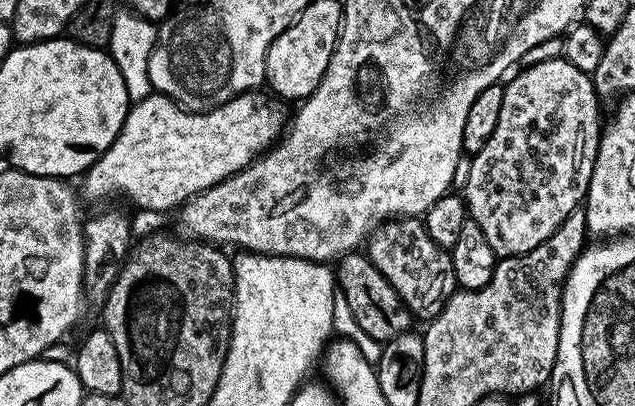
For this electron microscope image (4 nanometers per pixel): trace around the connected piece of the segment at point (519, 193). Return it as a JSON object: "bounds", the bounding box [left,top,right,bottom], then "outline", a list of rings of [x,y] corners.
{"bounds":[464,56,604,259],"outline":[[[563,56],[553,57],[535,65],[527,65],[521,71],[523,73],[515,72],[505,82],[504,103],[500,107],[500,119],[496,122],[496,131],[492,131],[492,139],[488,139],[488,143],[484,143],[482,150],[470,157],[468,183],[464,190],[464,200],[469,220],[474,221],[476,227],[480,227],[480,231],[484,231],[484,239],[488,239],[488,244],[491,245],[494,256],[498,259],[523,257],[528,251],[540,247],[540,243],[544,243],[544,239],[551,237],[556,231],[556,227],[560,227],[560,223],[564,223],[564,219],[568,219],[570,212],[579,208],[585,202],[586,192],[592,179],[592,167],[596,163],[598,138],[602,136],[604,128],[603,122],[601,120],[598,122],[600,98],[594,90],[591,74],[580,71],[580,67],[572,67],[572,63],[568,63]]]}

